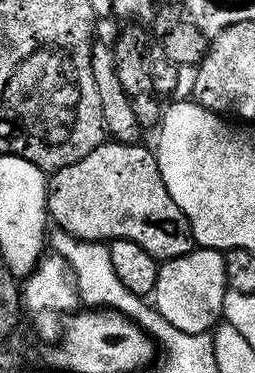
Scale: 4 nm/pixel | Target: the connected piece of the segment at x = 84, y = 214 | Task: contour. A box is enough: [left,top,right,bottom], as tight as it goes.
[47,142,195,258]

